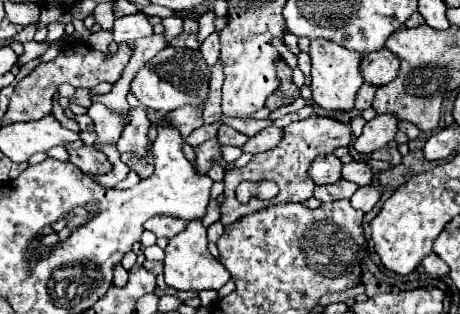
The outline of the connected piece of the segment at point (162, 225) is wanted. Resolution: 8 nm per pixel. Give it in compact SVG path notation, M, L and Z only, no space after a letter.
M157 215L157 217L151 217L149 221L145 221L145 229L155 233L155 237L165 237L165 239L171 239L175 237L177 233L181 233L185 229L187 221L185 219L173 219L169 215Z

